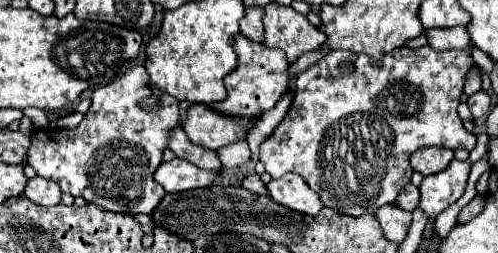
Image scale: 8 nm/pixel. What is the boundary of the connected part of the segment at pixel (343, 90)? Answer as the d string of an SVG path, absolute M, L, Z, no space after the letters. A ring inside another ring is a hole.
M424 45L420 49L410 49L410 47L402 47L400 51L392 51L388 55L384 55L384 59L380 59L380 63L374 63L368 59L368 55L358 55L354 61L354 71L342 71L340 63L348 61L350 53L348 51L332 51L330 55L326 55L324 59L320 59L318 63L310 65L302 75L298 75L296 81L296 97L290 105L290 111L284 115L282 123L272 131L272 135L268 139L264 139L264 143L260 145L260 161L264 163L266 171L272 177L282 177L284 173L298 173L304 177L304 181L320 195L322 203L330 209L336 209L338 213L344 215L352 215L352 217L360 217L364 213L374 213L376 209L380 209L386 203L392 203L392 199L396 199L396 195L410 183L412 177L412 167L410 167L410 155L420 149L420 147L428 147L428 145L440 145L440 147L450 147L450 149L458 149L464 147L468 151L474 149L476 145L476 135L468 133L462 125L462 119L456 113L456 105L460 105L460 95L462 95L462 85L464 85L464 77L468 67L474 63L472 55L468 51L436 51L430 45Z

